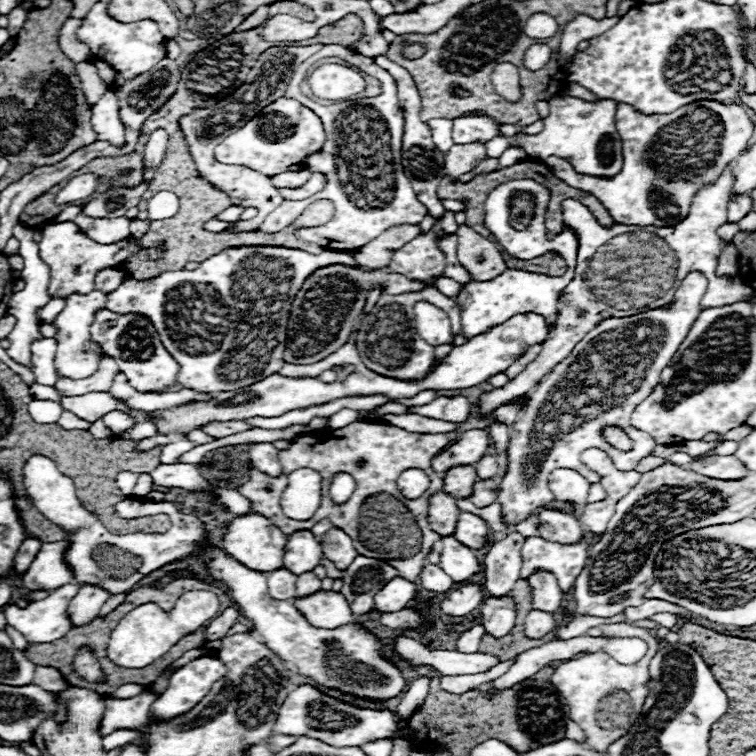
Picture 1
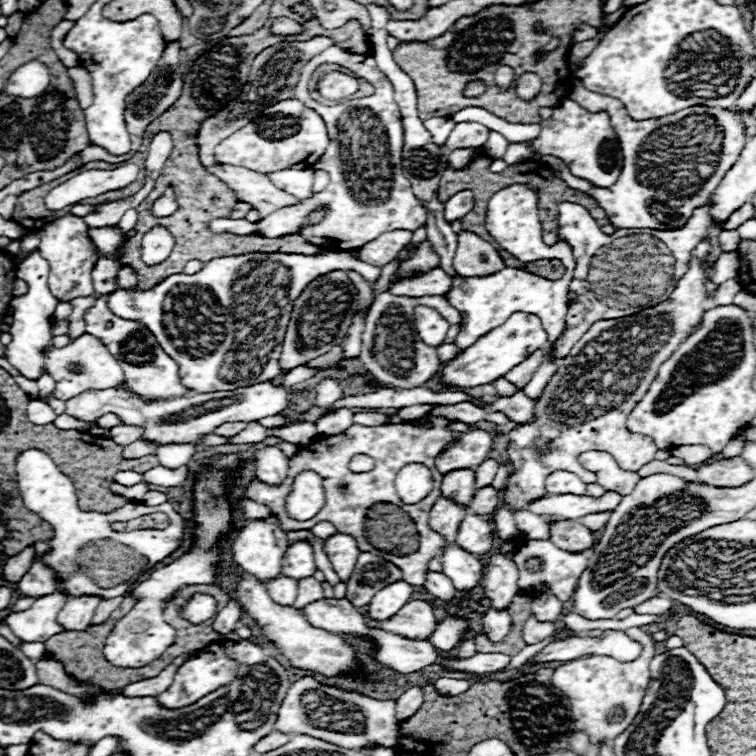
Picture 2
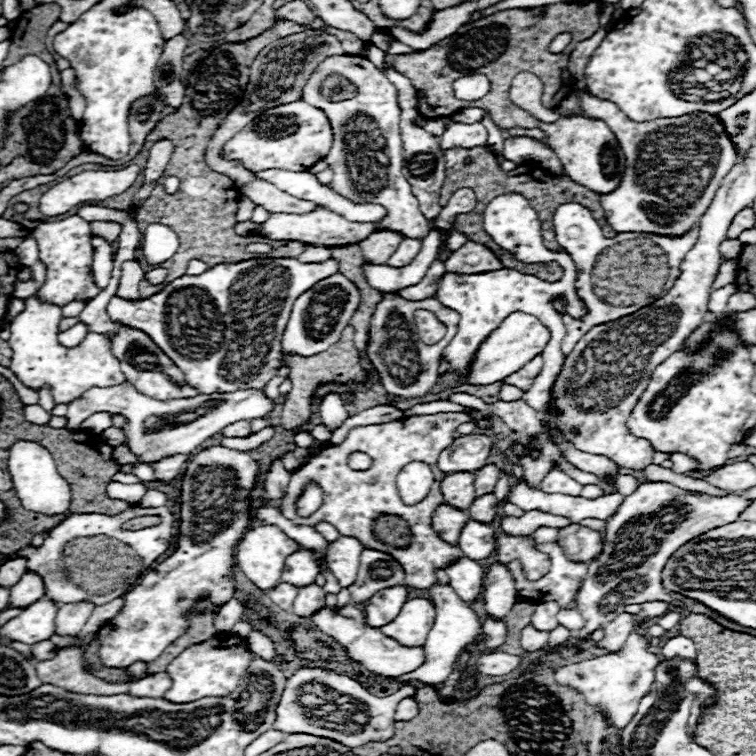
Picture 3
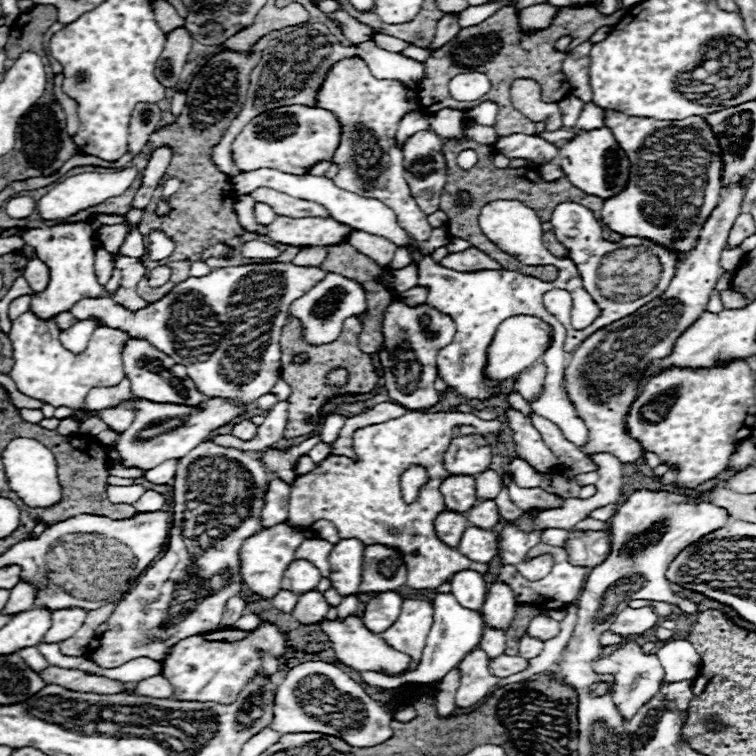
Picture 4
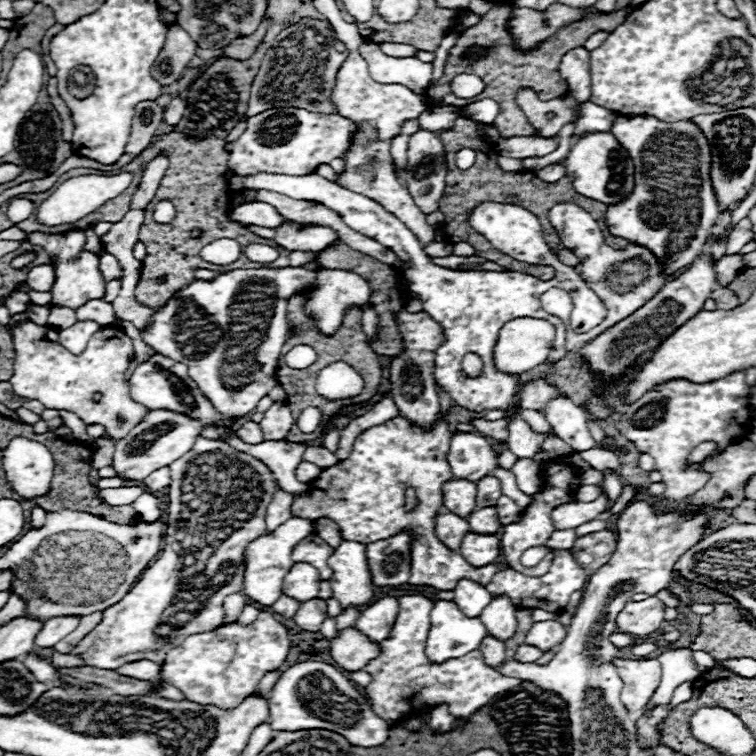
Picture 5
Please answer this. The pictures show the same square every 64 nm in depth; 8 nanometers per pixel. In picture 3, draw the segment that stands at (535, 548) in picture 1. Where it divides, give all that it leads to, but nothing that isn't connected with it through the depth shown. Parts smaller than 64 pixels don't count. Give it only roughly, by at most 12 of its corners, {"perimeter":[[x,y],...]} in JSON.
{"perimeter":[[536,544],[550,556],[550,570],[536,582],[510,562],[520,598],[574,602],[588,570],[570,562],[558,544]]}

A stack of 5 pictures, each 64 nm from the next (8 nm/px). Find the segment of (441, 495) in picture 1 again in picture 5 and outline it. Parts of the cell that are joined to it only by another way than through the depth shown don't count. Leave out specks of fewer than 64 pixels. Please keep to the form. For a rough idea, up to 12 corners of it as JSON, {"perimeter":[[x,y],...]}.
{"perimeter":[[452,514],[436,518],[436,536],[450,550],[460,548],[470,532],[466,518]]}

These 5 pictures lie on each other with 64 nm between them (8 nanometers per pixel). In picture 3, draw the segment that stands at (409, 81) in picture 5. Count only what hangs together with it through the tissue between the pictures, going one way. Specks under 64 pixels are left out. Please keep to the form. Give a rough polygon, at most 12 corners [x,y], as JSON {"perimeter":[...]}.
{"perimeter":[[366,44],[364,52],[376,68],[384,70],[384,52],[376,46]]}

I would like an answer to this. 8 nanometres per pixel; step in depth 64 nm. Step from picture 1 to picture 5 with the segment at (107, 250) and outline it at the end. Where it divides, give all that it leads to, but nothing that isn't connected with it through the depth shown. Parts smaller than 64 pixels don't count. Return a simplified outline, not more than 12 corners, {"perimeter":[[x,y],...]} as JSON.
{"perimeter":[[32,232],[52,260],[50,304],[30,304],[28,318],[46,324],[54,306],[76,310],[104,298],[98,254],[86,232]]}

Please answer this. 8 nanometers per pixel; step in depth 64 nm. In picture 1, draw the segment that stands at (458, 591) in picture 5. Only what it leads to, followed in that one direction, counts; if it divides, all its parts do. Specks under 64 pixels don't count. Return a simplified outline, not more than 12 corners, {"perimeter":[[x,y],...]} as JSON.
{"perimeter":[[454,536],[440,538],[442,568],[456,584],[480,570]]}

